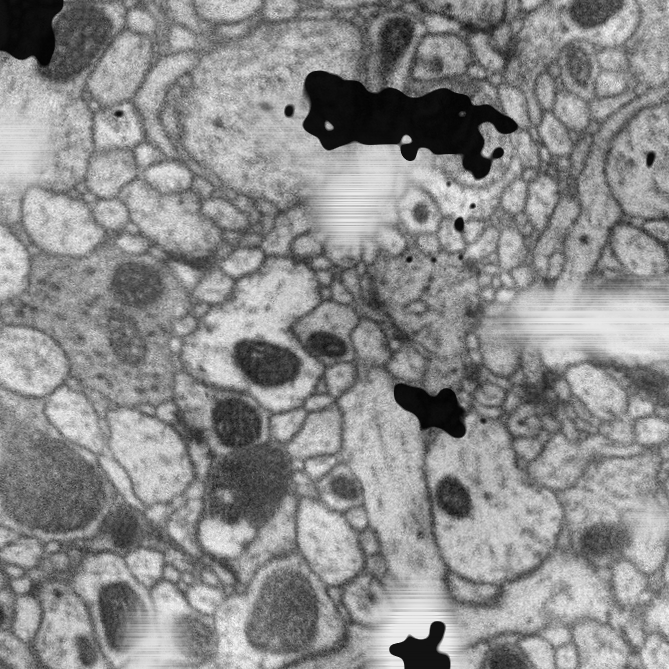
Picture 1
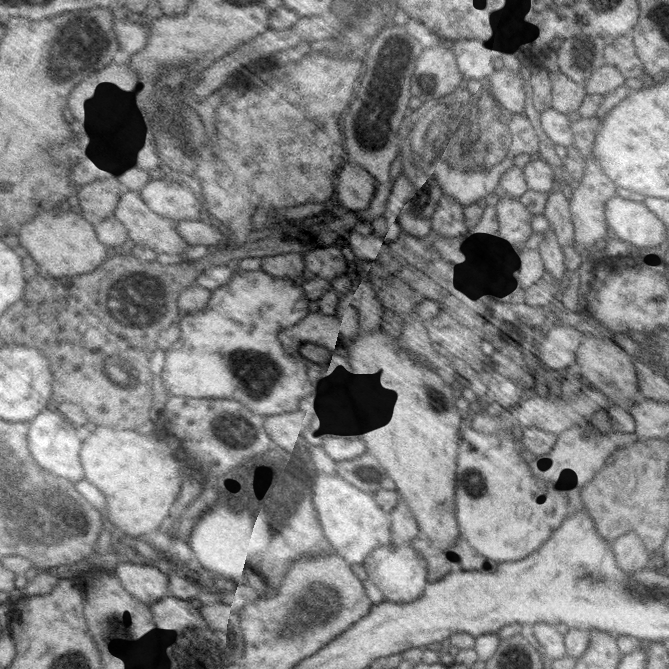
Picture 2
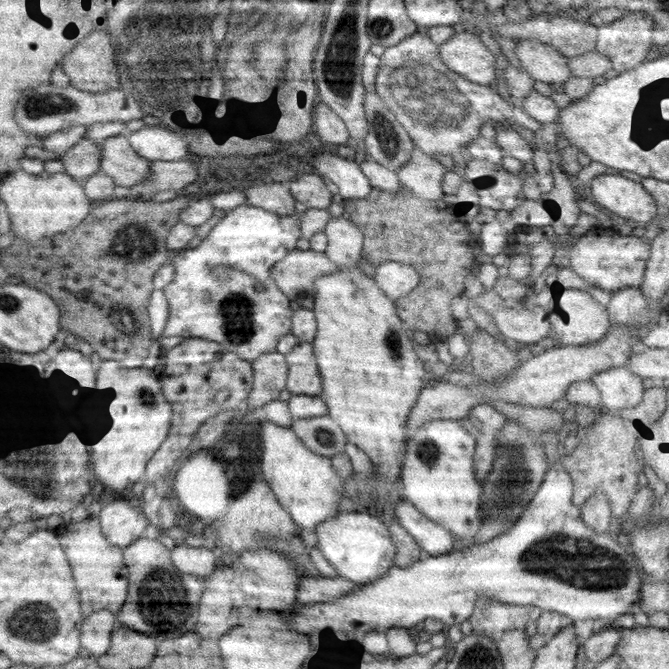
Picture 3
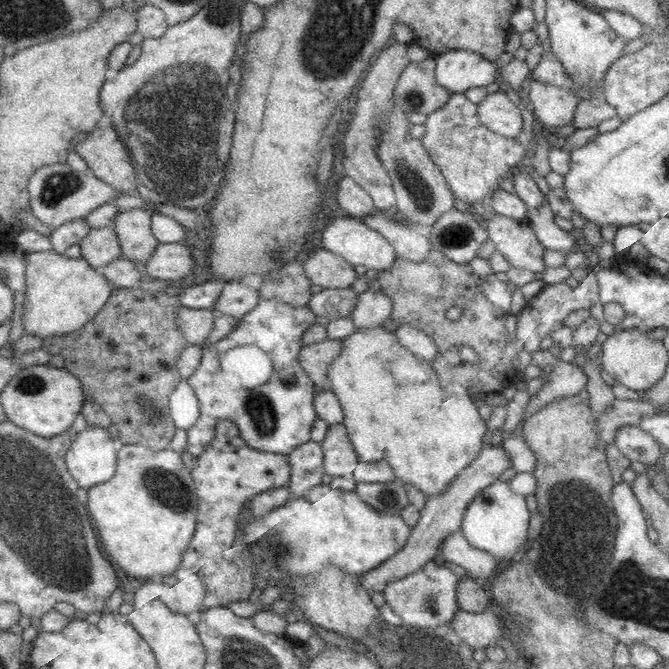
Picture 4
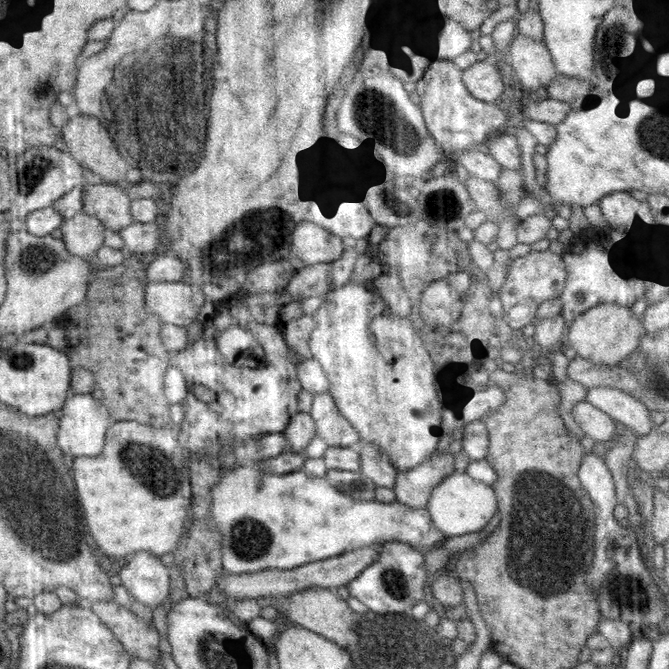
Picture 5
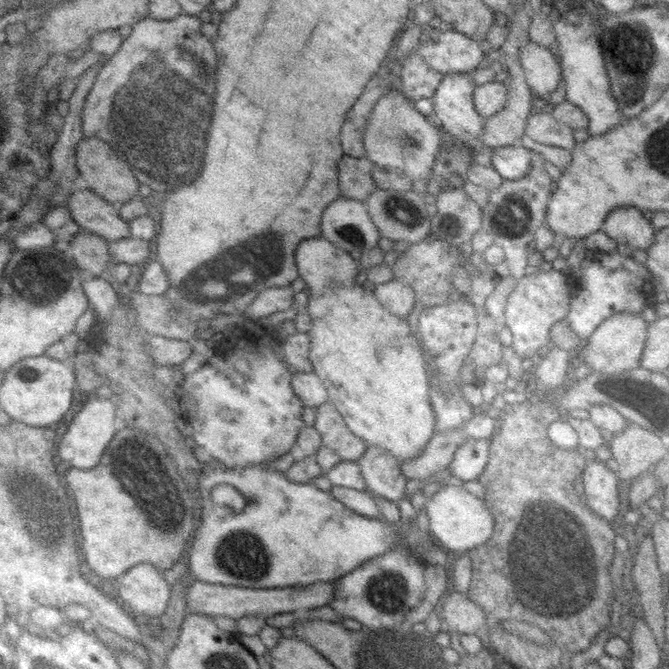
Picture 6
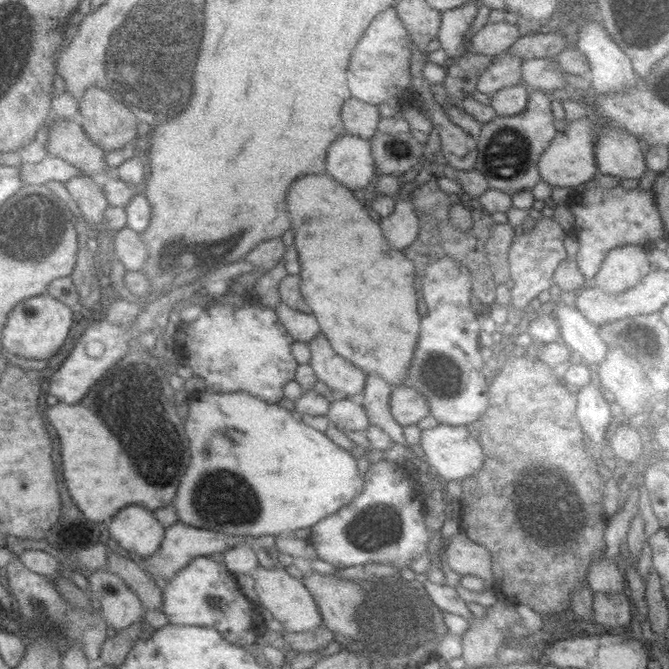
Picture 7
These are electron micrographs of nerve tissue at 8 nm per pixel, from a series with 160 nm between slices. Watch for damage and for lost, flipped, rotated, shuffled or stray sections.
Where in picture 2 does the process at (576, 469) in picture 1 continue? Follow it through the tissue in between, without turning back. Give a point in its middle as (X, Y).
(577, 456)

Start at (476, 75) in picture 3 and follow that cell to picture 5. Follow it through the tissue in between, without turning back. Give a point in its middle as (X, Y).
(483, 79)

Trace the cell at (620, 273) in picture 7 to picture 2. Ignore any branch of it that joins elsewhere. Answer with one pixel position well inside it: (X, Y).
(604, 363)

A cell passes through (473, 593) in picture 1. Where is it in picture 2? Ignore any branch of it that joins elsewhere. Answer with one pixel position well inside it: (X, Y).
(467, 558)

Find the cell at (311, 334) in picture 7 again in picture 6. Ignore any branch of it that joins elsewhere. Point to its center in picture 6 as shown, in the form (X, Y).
(310, 390)

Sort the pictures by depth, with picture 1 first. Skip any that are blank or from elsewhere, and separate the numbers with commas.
1, 2, 3, 4, 5, 6, 7

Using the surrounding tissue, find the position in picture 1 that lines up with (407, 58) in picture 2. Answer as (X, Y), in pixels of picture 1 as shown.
(408, 37)

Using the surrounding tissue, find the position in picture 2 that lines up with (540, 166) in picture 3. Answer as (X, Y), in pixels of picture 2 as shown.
(550, 188)

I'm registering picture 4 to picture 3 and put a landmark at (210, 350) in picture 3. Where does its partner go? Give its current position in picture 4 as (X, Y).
(240, 441)

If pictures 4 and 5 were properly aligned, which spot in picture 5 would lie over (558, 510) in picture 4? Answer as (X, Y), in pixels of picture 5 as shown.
(528, 498)

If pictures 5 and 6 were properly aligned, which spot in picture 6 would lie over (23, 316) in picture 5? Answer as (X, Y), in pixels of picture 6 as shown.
(31, 328)

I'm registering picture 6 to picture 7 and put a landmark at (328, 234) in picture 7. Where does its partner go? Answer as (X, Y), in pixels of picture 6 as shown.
(327, 292)

